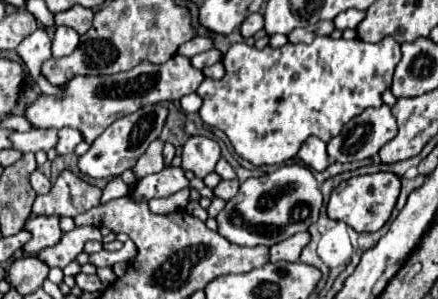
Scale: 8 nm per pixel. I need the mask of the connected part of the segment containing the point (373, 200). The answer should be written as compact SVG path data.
M391 172L349 178L347 182L341 182L337 188L333 188L327 204L327 216L333 220L345 222L355 232L377 232L389 220L395 208L399 190L401 190L401 180Z

